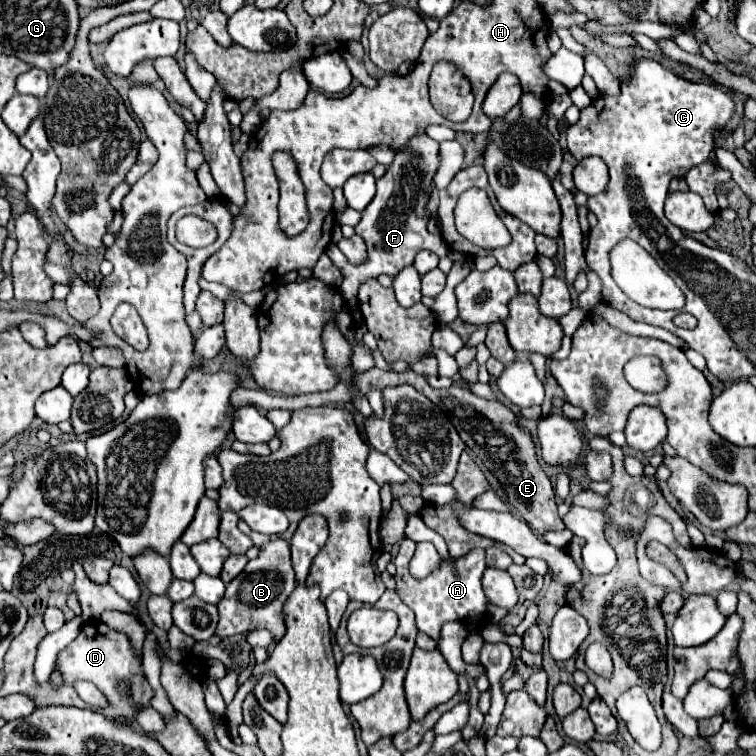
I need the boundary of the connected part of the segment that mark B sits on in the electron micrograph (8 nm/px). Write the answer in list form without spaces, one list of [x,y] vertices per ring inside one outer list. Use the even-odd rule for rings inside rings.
[[[273,538],[265,542],[261,546],[259,556],[255,560],[249,560],[245,570],[233,582],[227,584],[227,592],[223,600],[217,604],[219,624],[215,634],[221,638],[229,638],[237,634],[247,634],[249,630],[255,630],[255,628],[265,628],[275,636],[273,642],[279,642],[285,634],[281,608],[283,608],[283,602],[293,592],[293,588],[295,588],[295,572],[291,566],[289,540]]]

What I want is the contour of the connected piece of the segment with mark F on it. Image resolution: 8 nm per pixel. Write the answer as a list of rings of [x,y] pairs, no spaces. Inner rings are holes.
[[[427,134],[411,138],[407,146],[397,150],[393,164],[387,168],[387,174],[377,180],[377,194],[371,200],[371,206],[367,206],[367,210],[361,212],[363,218],[355,226],[355,232],[367,244],[367,258],[361,264],[351,264],[335,246],[327,250],[327,256],[343,274],[339,292],[347,300],[347,304],[349,300],[357,300],[357,290],[367,278],[377,278],[379,274],[387,276],[399,274],[405,266],[413,264],[413,258],[421,250],[431,250],[437,256],[447,254],[449,248],[443,242],[443,238],[427,232],[429,214],[425,206],[437,166],[439,166],[439,144],[431,140]]]

